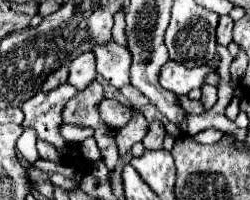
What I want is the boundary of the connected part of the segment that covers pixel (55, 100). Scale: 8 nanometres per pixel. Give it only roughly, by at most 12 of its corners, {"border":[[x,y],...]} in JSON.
{"border":[[71,84],[27,100],[23,128],[53,144],[63,162],[79,172],[93,166],[67,144],[59,126],[63,108],[77,94]]}

